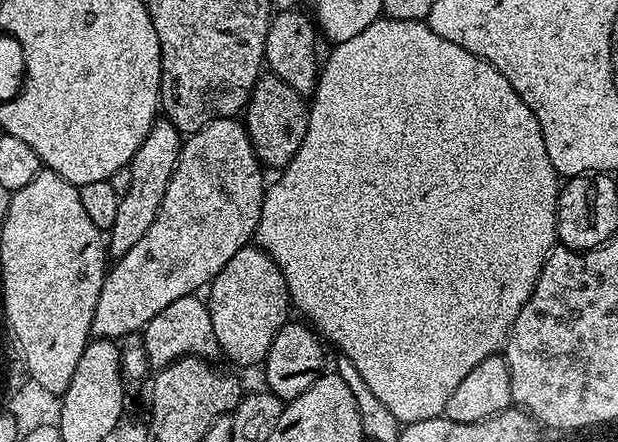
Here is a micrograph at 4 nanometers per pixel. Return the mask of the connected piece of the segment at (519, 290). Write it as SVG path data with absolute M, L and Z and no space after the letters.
M383 16L378 21L368 24L368 28L364 28L364 32L352 36L352 40L339 42L331 50L334 51L327 58L325 55L324 61L321 63L318 87L308 102L310 115L308 116L308 132L304 132L304 144L300 144L300 152L296 152L296 156L292 156L292 160L282 170L280 180L269 183L266 187L266 194L262 198L262 207L260 208L260 224L258 225L256 242L262 247L263 252L270 254L272 260L276 260L276 264L284 276L284 284L288 284L293 309L297 313L299 310L303 314L299 315L329 345L331 342L339 350L337 353L341 357L352 360L356 372L360 372L360 376L364 376L364 384L368 384L368 388L372 388L372 392L382 401L384 408L388 408L388 412L392 412L392 416L396 416L398 422L405 424L416 420L440 418L446 413L448 396L452 396L452 392L456 392L460 380L464 380L464 376L468 376L468 372L472 372L472 368L476 368L476 364L480 364L480 360L488 360L488 356L499 353L505 347L512 324L516 324L516 316L520 316L520 308L524 308L524 304L528 304L528 300L536 288L540 268L544 268L544 260L558 242L560 176L555 172L552 160L548 160L548 148L544 148L544 136L540 124L536 120L536 116L532 116L532 108L528 108L528 104L524 104L524 100L520 100L516 88L512 88L512 84L508 84L508 80L504 80L504 76L500 76L500 72L496 72L496 68L492 68L492 64L488 64L480 56L472 56L472 52L460 48L460 44L452 44L452 40L444 40L444 36L436 36L436 32L432 32L432 28L426 25L425 21L409 22Z

